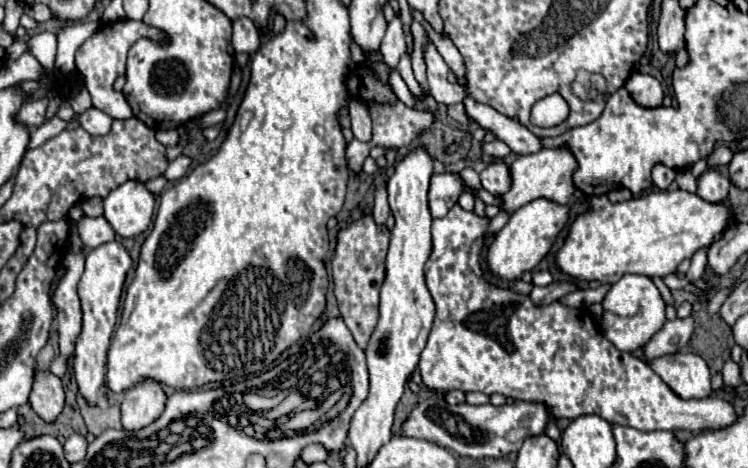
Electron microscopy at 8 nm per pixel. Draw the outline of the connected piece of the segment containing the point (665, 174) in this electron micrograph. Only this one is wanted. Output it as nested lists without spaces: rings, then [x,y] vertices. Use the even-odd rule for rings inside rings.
[[[660,162],[654,164],[654,168],[652,168],[652,180],[660,190],[666,190],[674,182],[674,176],[676,176],[676,170],[672,170]]]

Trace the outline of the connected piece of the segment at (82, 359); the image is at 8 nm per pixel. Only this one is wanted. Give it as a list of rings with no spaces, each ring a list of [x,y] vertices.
[[[116,240],[90,250],[86,256],[86,270],[78,284],[78,296],[82,302],[82,332],[74,344],[74,372],[78,388],[82,396],[88,400],[88,404],[96,404],[98,392],[104,388],[106,352],[116,326],[122,286],[130,268],[132,258],[126,252],[126,248]]]

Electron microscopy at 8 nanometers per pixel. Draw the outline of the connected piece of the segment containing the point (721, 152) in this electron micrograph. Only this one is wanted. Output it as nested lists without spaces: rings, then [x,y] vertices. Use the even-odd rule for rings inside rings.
[[[718,146],[718,148],[706,158],[706,162],[708,162],[710,168],[718,168],[718,166],[726,166],[726,164],[730,162],[730,158],[732,158],[730,148],[728,148],[728,146]]]

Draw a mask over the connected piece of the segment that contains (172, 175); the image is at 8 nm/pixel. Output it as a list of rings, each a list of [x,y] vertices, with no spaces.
[[[178,156],[174,162],[168,164],[168,168],[166,168],[166,172],[164,172],[164,178],[166,178],[168,182],[176,182],[176,180],[180,180],[180,178],[188,172],[188,168],[190,168],[190,158]]]

